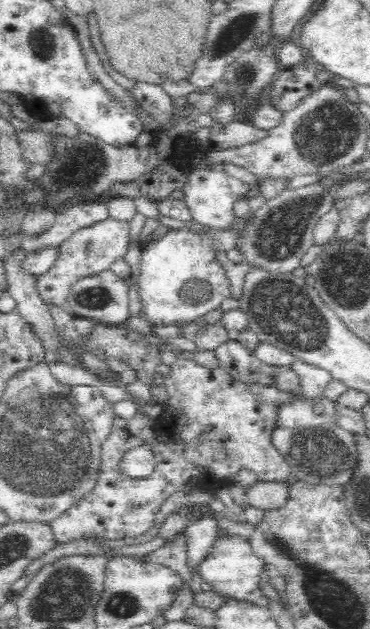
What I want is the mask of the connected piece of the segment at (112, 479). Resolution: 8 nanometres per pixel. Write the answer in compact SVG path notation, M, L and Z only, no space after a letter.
M177 356L175 363L170 366L169 374L165 378L165 392L167 400L165 414L155 420L157 438L151 444L154 458L154 471L145 478L129 478L119 468L122 456L135 447L135 440L121 428L113 428L107 442L103 444L101 452L101 476L93 491L73 504L61 516L51 521L53 534L57 542L71 542L71 540L88 540L101 543L104 540L115 540L124 537L133 538L145 534L152 526L159 508L169 496L177 491L183 491L192 482L198 490L219 490L229 485L229 480L235 478L241 470L249 470L257 476L260 482L287 482L292 474L292 468L285 457L273 446L273 434L280 428L280 413L290 403L293 405L301 398L296 390L279 390L273 386L247 385L233 379L227 372L217 368L207 368L199 365L189 357Z

